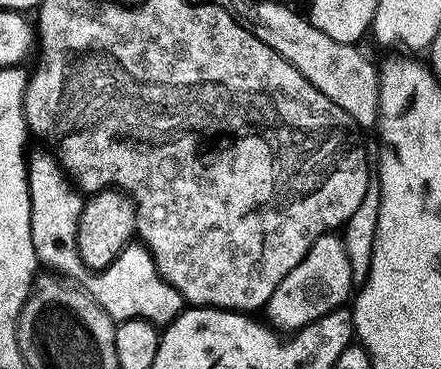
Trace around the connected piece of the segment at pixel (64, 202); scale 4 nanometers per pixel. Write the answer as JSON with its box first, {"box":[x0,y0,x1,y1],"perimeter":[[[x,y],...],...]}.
{"box":[29,150,187,326],"perimeter":[[[41,150],[37,157],[29,160],[29,189],[31,190],[31,242],[35,242],[35,254],[42,269],[56,274],[70,282],[83,283],[84,291],[92,296],[95,303],[114,322],[122,320],[149,320],[158,326],[168,326],[178,320],[187,305],[184,298],[169,285],[159,274],[156,262],[149,253],[144,243],[134,242],[129,249],[117,259],[110,268],[104,268],[101,272],[93,272],[81,263],[81,256],[77,253],[77,223],[85,209],[86,197],[75,187],[69,179],[64,168],[57,163],[56,159],[48,151]]]}

